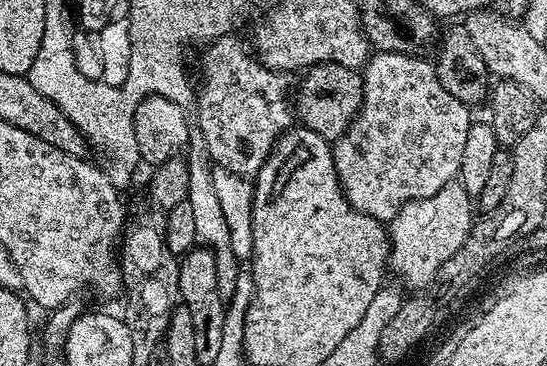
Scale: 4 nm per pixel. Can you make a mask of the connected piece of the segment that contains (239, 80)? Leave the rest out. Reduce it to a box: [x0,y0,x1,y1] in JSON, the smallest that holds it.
[195,34,295,178]

